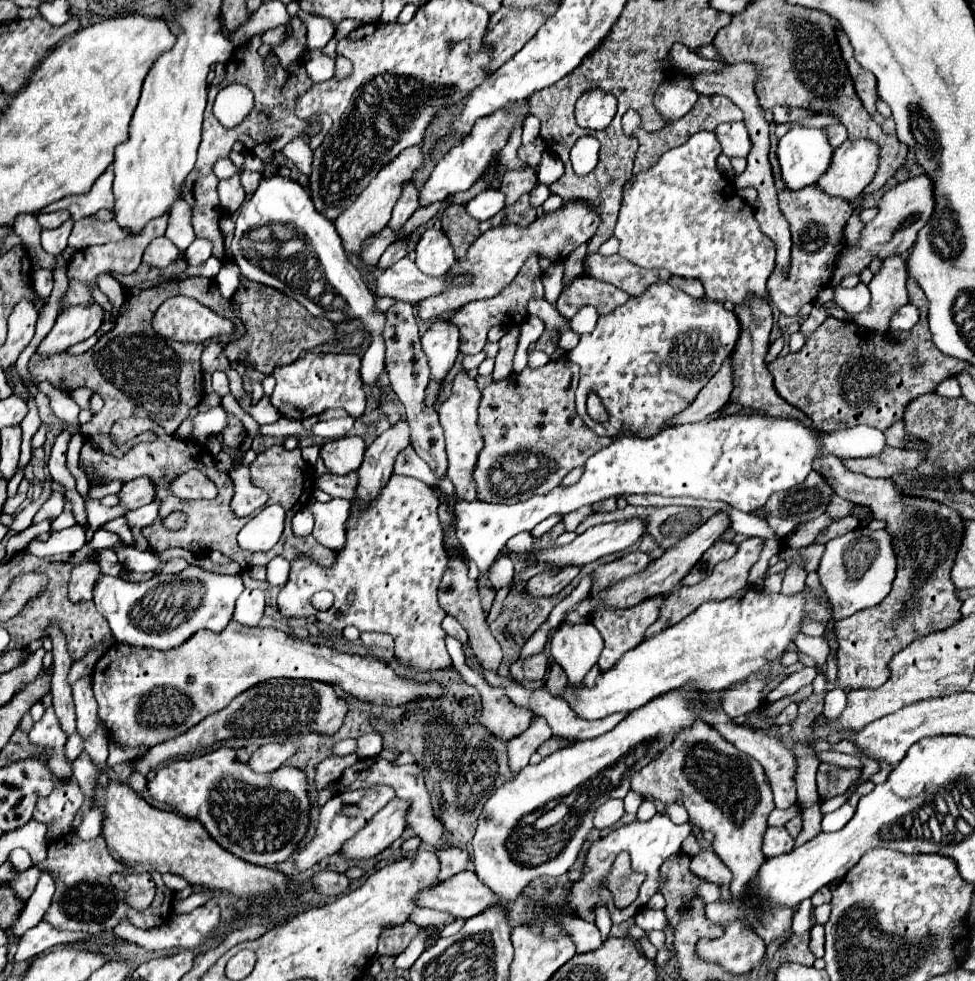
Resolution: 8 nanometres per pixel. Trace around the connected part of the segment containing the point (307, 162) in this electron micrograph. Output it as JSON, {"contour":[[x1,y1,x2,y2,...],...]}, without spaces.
{"contour":[[297,137,297,139,289,141,283,147,283,155,287,159,291,159,301,173,309,175,309,171,311,171,311,149,307,143,307,137]]}

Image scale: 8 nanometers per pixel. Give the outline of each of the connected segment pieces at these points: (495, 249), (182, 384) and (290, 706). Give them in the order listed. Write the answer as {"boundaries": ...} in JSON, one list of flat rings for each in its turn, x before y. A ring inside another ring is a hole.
{"boundaries":[[[569,199,565,205,561,205,553,213,539,215,529,225,501,225,487,229,467,251,463,259,459,259,457,265,451,267,451,271,473,271,477,275,477,283,473,287,453,287,453,291,443,291,441,295,435,295,433,299,423,299,419,303,419,315,423,319,437,319,441,315,447,315,449,311,455,311,475,299,487,299,499,295,519,273,521,265,531,257,547,257,551,261,567,259,569,253,573,253,579,245,589,241,597,227,601,223,601,215,583,199]],[[189,277,183,281,169,281,161,283,157,287,151,287,143,291,141,295,129,295,119,309,119,317,113,325,113,329,99,337,99,341,85,351,83,355,53,355,53,359,37,359,37,355,31,357,29,371,35,383,49,381,57,389,75,389,78,387,91,387,97,391,103,401,103,413,99,413,99,419,91,419,89,423,81,425,81,435,87,441,97,443,99,447,109,445,109,429,111,423,123,417,149,417,155,423,163,427,171,427,171,431,177,429,177,425,189,417,189,411,195,409,201,401,201,381,203,381,203,369,201,369,201,353,212,341,228,344,232,337,245,334,245,325,241,327,239,317,233,313,231,301,225,299,215,281,205,277],[175,295,201,295,201,303,207,303,217,314,224,315,235,323,233,335,222,335,216,339,210,339,195,345,195,343,177,343,171,339,165,339,151,329,151,317,157,311,157,307]],[[271,679,259,683,257,687,251,687,249,691,243,691,229,707,225,707,225,711,209,715,209,719,203,719,197,727,191,727,185,735,171,739,169,743,151,747,145,755,131,761,131,771,147,775,167,761,199,753,201,749,209,749,217,741,233,737,291,737,305,733,335,735,341,729,347,713,347,699,341,699,331,683,313,679]]]}

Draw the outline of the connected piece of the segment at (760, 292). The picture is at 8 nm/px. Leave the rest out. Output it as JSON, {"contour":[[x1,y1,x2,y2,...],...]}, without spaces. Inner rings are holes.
{"contour":[[699,131,687,143,663,153,659,161,635,177,633,187,623,193,615,237,621,241,619,255,643,269,667,269,673,275,697,279,705,287,705,297,711,301,731,301,745,305,749,297,769,301,765,289,767,277,775,267,775,243,761,233,759,223,729,179,717,169,721,143,715,131]]}

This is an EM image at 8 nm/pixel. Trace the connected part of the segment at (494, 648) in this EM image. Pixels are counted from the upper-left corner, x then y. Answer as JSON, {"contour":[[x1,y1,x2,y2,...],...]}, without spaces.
{"contour":[[449,553,449,571,443,575,443,581,441,581,441,587,439,587,439,603,449,615,459,619,459,623,467,629,469,641,471,641,471,647,473,647,473,653,475,653,479,665,485,671,497,673,497,667,501,663,501,647,499,647,499,643,495,641,495,637,491,635,491,631,485,623,485,613,483,613,483,607,479,603,477,581,467,577,467,565,457,553]]}

